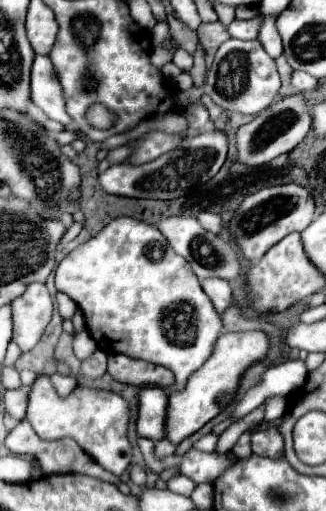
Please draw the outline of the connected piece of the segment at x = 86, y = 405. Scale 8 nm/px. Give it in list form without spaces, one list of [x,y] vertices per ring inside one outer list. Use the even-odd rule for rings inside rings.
[[[42,375],[36,379],[30,391],[26,421],[32,425],[40,439],[72,437],[86,455],[90,455],[100,467],[118,477],[128,469],[132,461],[132,445],[128,441],[130,407],[118,393],[78,385],[70,395],[60,397],[52,387],[50,377]]]

